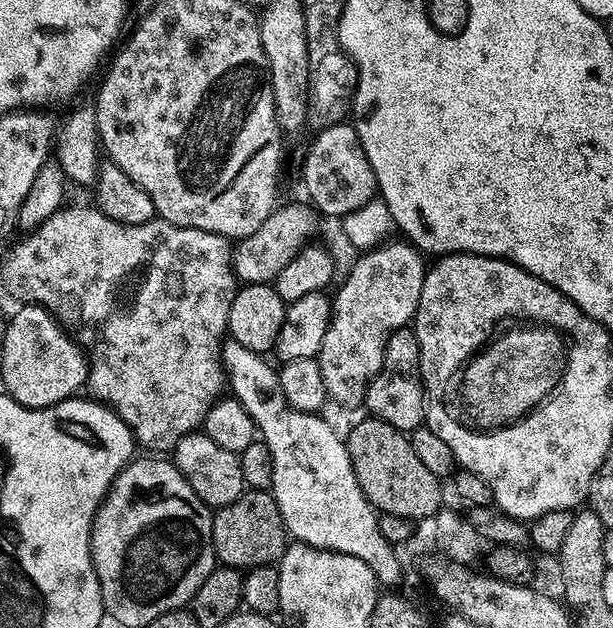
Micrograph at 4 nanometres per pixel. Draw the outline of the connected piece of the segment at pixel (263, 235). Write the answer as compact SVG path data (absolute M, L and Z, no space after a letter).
M302 204L277 207L269 215L269 219L265 219L265 223L261 223L261 227L253 231L253 235L242 238L234 246L231 268L240 282L249 285L274 282L275 277L285 271L289 259L293 259L293 255L314 238L311 236L315 233L316 210L310 204Z

